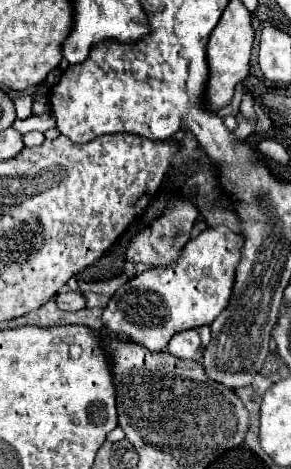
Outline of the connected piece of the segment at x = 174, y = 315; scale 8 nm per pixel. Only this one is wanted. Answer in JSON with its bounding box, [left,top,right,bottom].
[103,226,243,352]

